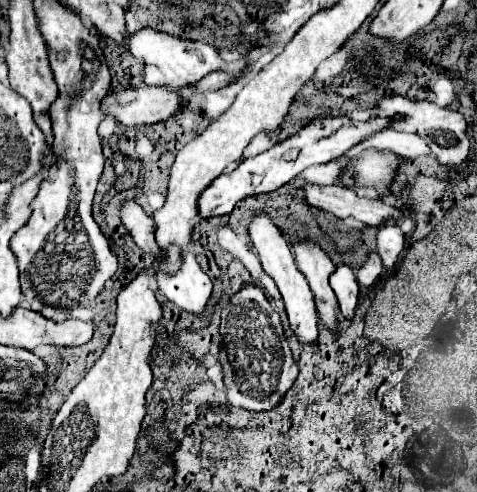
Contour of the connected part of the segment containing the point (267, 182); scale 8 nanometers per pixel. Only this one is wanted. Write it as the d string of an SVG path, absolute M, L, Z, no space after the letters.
M320 117L306 125L302 131L298 131L294 137L272 145L268 151L248 157L238 163L234 171L222 173L214 183L210 183L198 197L198 215L202 219L214 217L214 215L226 215L234 209L236 201L246 199L248 195L260 195L260 193L272 193L278 187L286 185L290 179L294 179L298 173L302 173L306 167L330 163L338 157L342 157L350 147L358 145L366 135L386 129L388 123L384 119L368 119L368 121L356 121L350 117Z

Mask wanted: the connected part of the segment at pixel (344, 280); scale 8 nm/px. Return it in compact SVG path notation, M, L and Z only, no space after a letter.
M336 265L334 273L330 275L330 287L336 293L340 311L344 317L354 317L356 305L358 305L358 283L356 283L356 275L350 267L346 265Z

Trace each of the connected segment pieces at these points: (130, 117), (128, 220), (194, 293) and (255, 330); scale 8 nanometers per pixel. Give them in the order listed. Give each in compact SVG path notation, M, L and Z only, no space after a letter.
M166 87L124 89L118 93L108 93L102 99L102 111L112 115L120 125L150 125L168 119L180 107L180 97Z
M128 199L120 203L120 221L130 233L132 241L144 251L144 263L148 267L158 267L158 263L162 261L162 251L154 239L156 231L154 219L146 215L144 209L134 199Z
M184 249L182 251L182 267L170 275L164 271L156 271L156 281L160 293L178 305L184 311L202 313L212 291L210 277L200 269L196 257Z
M252 283L242 285L242 289L230 297L230 303L222 307L222 321L220 321L220 365L224 373L226 397L230 405L242 407L248 411L270 411L276 407L284 393L292 387L294 379L298 377L298 365L292 357L288 341L284 337L280 315L268 303L264 291Z

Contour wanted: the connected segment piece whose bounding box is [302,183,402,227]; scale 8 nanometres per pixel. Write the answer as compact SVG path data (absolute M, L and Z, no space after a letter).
M306 183L304 195L308 205L328 211L338 219L352 219L362 225L380 225L386 219L398 219L402 213L396 207L386 205L382 199L362 199L352 189L342 185L316 185Z

